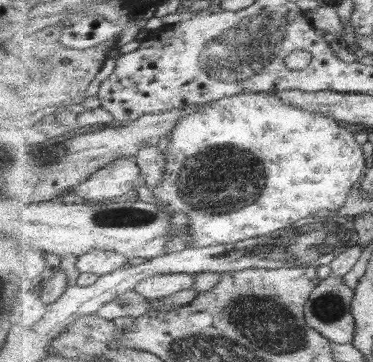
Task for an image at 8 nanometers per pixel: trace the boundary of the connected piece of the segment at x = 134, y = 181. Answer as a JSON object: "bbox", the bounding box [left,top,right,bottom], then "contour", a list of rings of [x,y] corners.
{"bbox":[77,157,141,204],"contour":[[[135,157],[121,158],[110,162],[83,182],[77,188],[77,194],[85,200],[91,200],[93,204],[113,200],[133,193],[141,179],[140,174],[141,169]]]}

